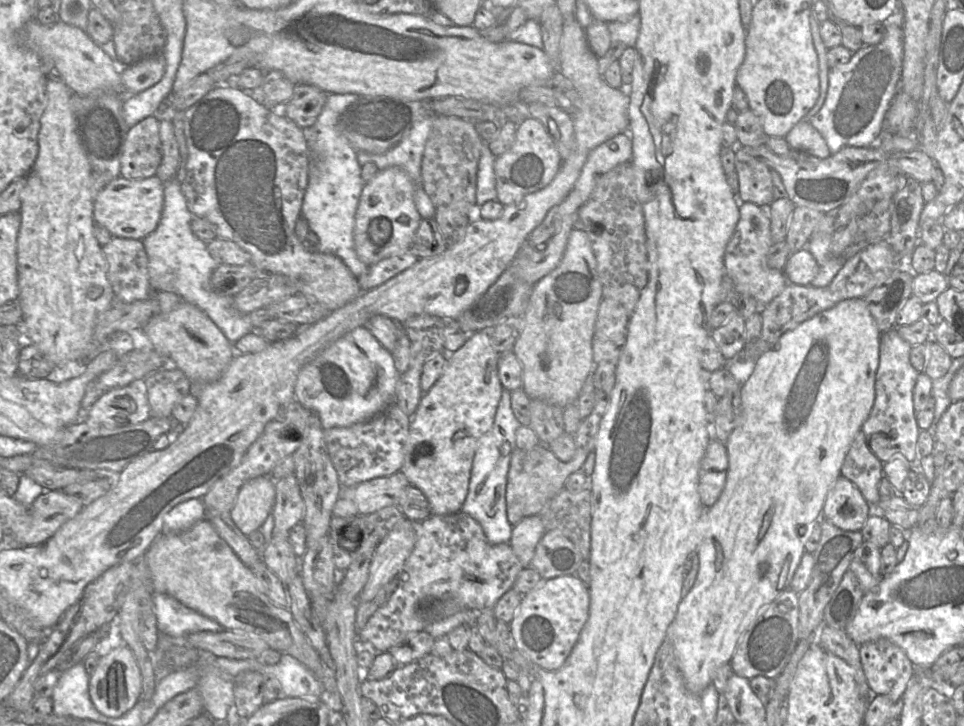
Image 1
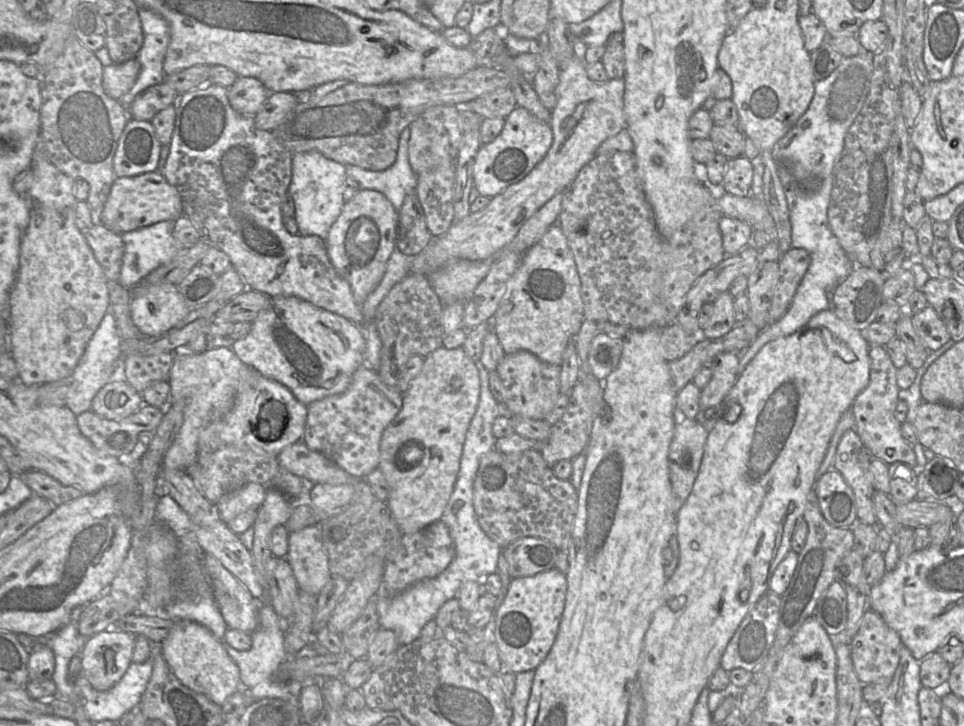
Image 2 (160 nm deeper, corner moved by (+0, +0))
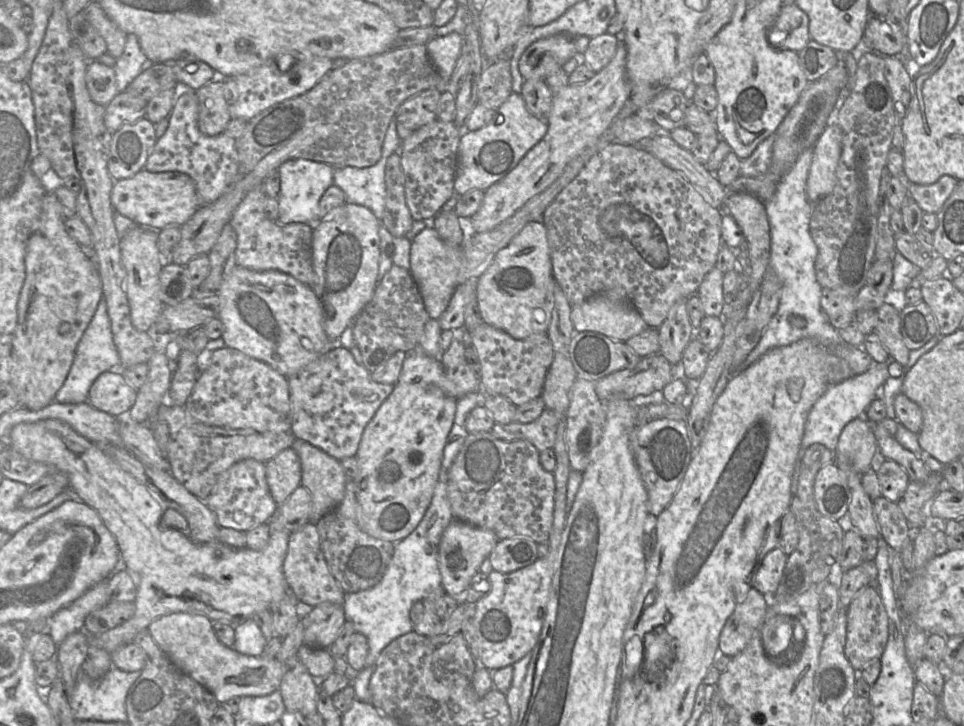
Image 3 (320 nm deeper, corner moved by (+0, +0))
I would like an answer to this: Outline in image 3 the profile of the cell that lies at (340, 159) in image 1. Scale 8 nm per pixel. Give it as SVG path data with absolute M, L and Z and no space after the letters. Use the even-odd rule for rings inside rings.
M293 159L284 162L278 168L280 176L280 192L277 197L279 205L278 222L308 223L315 225L319 220L319 201L324 192L333 185L335 168L332 166L306 159Z

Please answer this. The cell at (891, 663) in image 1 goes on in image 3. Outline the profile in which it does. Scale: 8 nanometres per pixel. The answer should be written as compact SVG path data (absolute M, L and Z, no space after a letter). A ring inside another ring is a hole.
M875 585L860 589L847 607L845 656L852 667L860 672L870 661L880 659L889 637L889 620L879 590Z

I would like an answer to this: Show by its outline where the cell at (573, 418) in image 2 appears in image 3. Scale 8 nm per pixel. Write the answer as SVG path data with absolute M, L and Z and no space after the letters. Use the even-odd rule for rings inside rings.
M545 409L533 422L509 424L495 423L488 432L498 439L512 442L525 440L532 443L539 452L553 449L560 418L554 411Z

